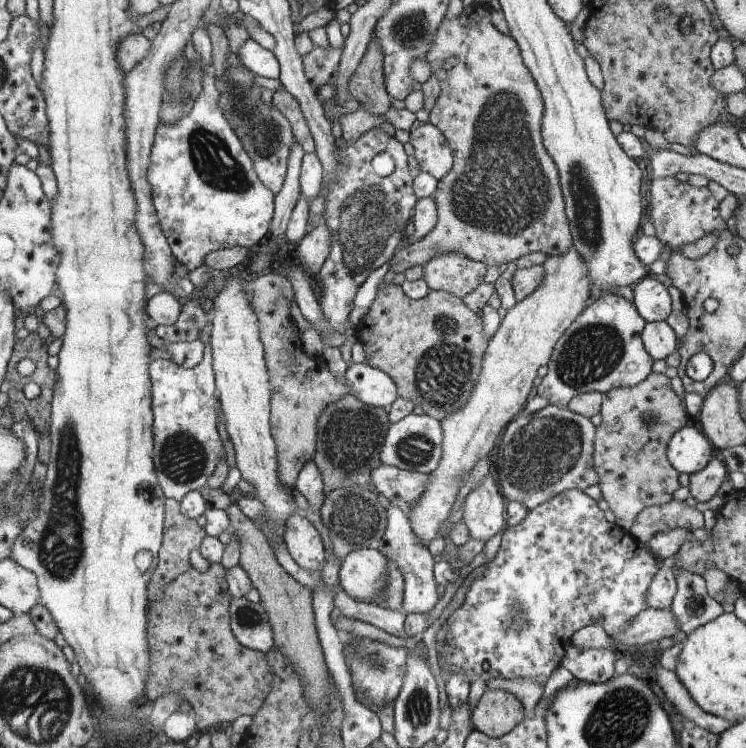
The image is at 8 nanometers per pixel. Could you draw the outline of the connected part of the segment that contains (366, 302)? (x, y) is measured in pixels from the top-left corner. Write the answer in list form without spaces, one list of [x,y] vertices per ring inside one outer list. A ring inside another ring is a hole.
[[[392,259],[383,264],[376,272],[373,272],[365,281],[360,285],[356,296],[354,297],[354,308],[350,312],[349,321],[359,329],[362,319],[368,314],[376,294],[378,292],[378,286],[380,282],[383,282],[384,276],[390,268],[390,262]]]

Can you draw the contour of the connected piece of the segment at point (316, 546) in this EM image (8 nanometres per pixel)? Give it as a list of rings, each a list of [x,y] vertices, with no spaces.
[[[300,511],[299,514],[292,514],[294,516],[294,522],[290,522],[290,530],[286,530],[286,524],[284,524],[283,541],[286,544],[286,548],[290,553],[290,556],[294,558],[294,562],[306,570],[319,570],[325,562],[326,550],[324,542],[322,542],[322,536],[318,532],[317,527]]]

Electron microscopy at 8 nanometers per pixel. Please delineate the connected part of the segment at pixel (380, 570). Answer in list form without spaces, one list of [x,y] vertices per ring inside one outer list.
[[[378,549],[353,550],[339,570],[339,584],[358,602],[373,603],[384,590],[388,559]]]

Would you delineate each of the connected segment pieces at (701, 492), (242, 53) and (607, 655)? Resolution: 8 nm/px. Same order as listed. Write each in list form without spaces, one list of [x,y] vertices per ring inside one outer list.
[[[714,458],[704,470],[692,473],[689,476],[689,490],[697,502],[706,502],[716,494],[716,490],[720,488],[720,484],[726,478],[726,466],[722,460]]]
[[[248,38],[237,55],[243,66],[254,74],[267,79],[279,80],[280,67],[279,62],[276,60],[273,51],[262,48],[255,40]]]
[[[568,644],[562,657],[562,666],[575,681],[602,683],[610,680],[619,655],[608,648],[582,648]]]

